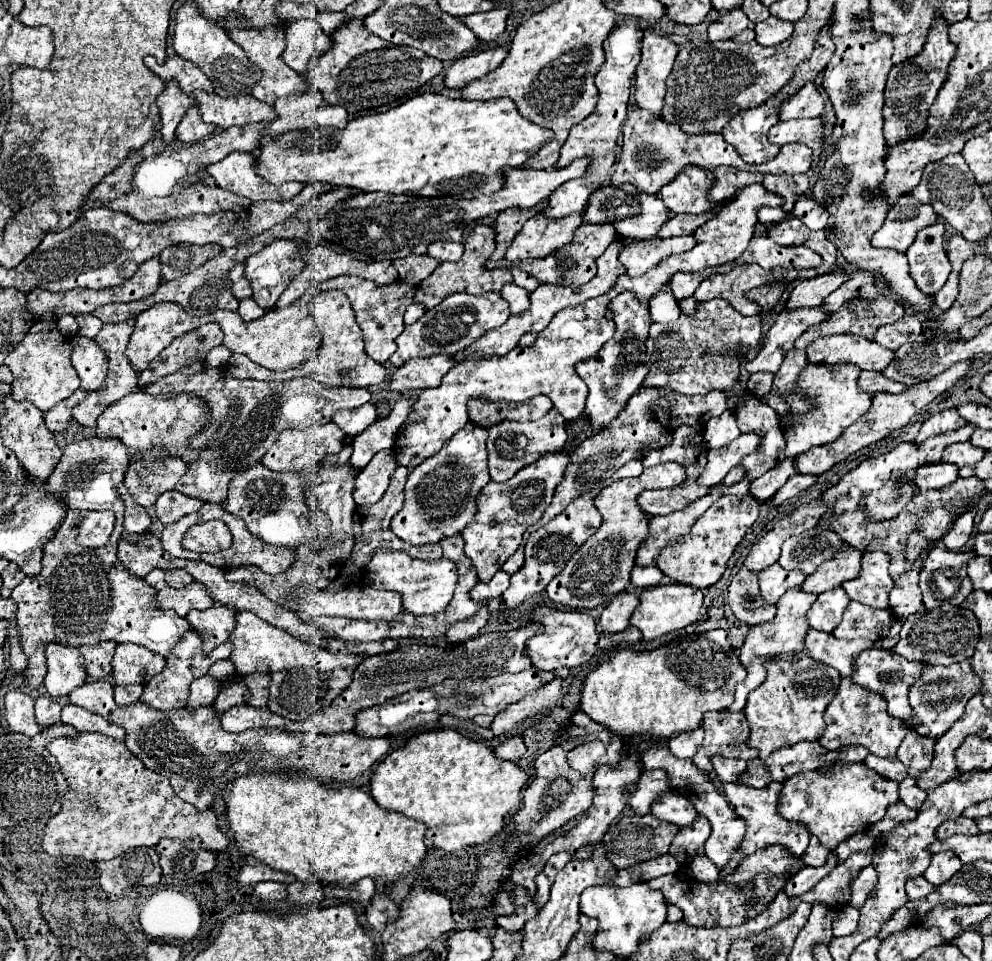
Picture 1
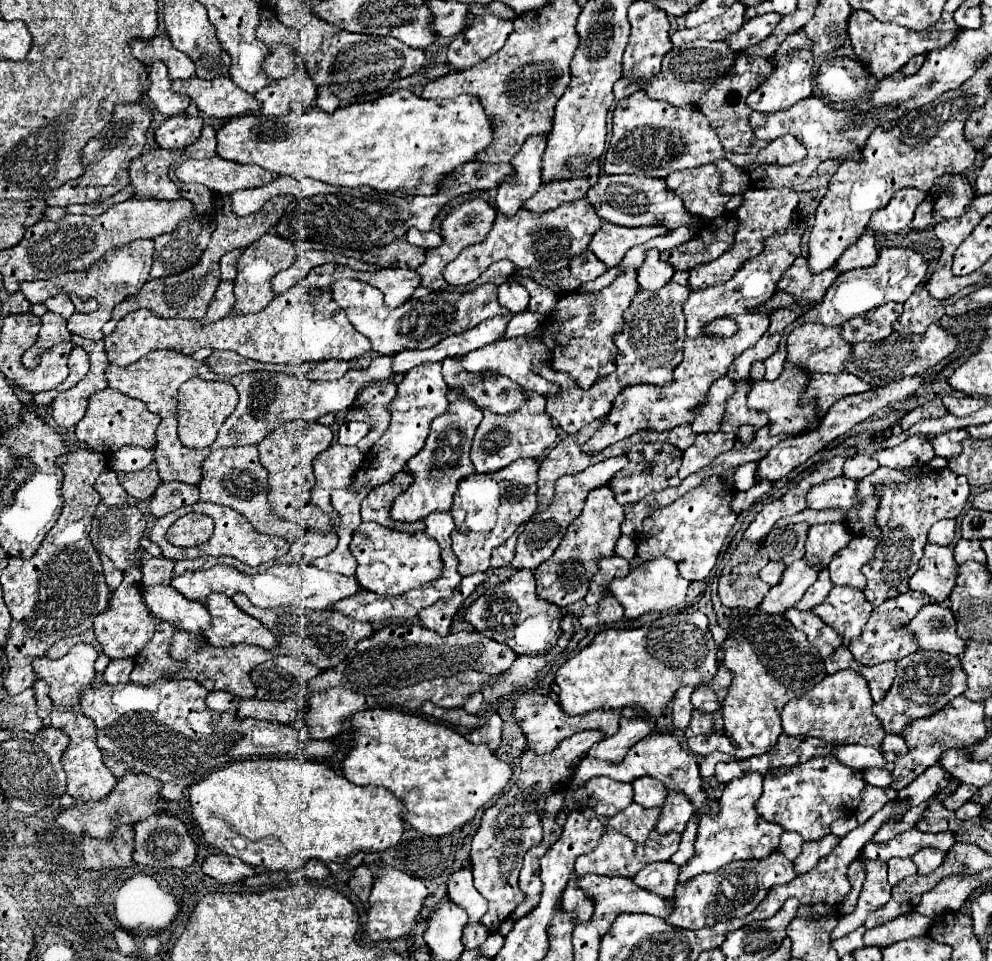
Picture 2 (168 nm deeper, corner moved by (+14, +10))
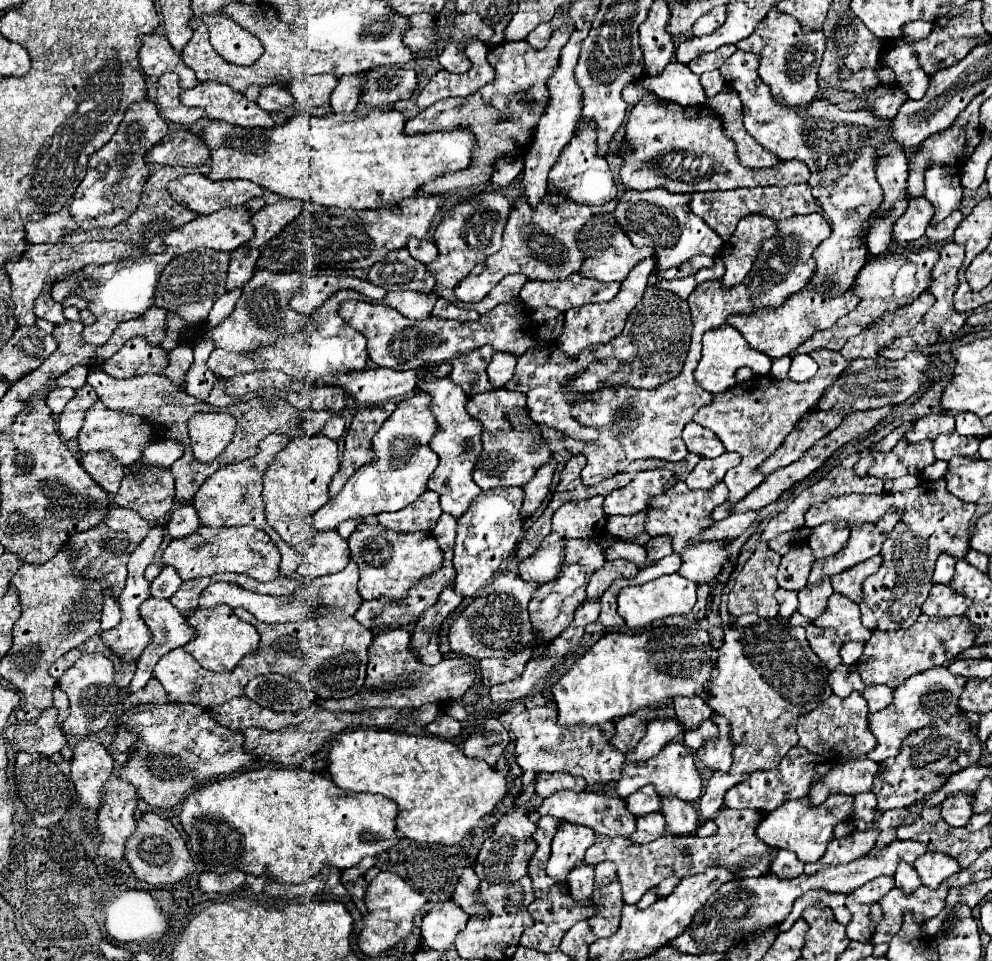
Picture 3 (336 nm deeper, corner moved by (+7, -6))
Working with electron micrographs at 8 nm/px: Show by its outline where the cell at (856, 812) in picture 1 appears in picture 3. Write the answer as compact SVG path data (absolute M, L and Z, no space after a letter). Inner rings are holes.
M837 792L829 796L823 804L819 804L819 808L809 808L807 798L787 800L785 804L781 804L781 808L775 808L773 812L765 814L755 834L769 846L795 852L797 858L803 862L815 862L825 854L827 844L833 840L835 824L845 822L845 820L853 820L853 796Z

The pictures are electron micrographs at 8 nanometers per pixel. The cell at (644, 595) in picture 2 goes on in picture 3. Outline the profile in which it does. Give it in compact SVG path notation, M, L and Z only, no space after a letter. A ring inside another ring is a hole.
M667 574L667 576L659 576L651 582L645 582L641 586L623 588L617 596L619 616L625 620L625 624L629 628L643 628L643 626L647 626L655 620L667 618L667 616L685 616L695 606L695 590L697 590L697 584L693 584L691 580L687 580L679 574Z

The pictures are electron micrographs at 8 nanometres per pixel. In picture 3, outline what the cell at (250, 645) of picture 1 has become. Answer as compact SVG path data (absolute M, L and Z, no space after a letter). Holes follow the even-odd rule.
M213 606L213 608L205 608L205 610L193 610L187 616L189 624L193 624L193 628L197 628L197 638L193 638L185 650L193 654L193 658L199 660L201 666L215 670L215 672L227 672L233 670L241 658L245 658L247 654L255 654L259 648L259 632L255 630L255 626L239 620L235 616L235 612L225 606Z

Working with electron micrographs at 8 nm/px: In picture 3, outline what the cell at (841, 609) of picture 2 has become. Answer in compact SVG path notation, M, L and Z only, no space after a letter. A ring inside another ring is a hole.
M833 594L829 598L825 612L817 620L813 620L813 624L819 628L833 628L845 644L847 642L865 644L871 636L871 630L861 624L859 604L851 602L845 596L839 596L839 594Z

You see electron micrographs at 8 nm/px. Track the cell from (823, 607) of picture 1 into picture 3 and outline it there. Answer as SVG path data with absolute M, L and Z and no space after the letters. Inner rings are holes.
M825 578L817 586L809 586L809 588L799 590L799 608L797 608L797 612L801 616L805 616L809 622L817 620L817 616L821 616L821 612L825 612L825 604L827 604L831 594L833 594L833 588L831 588L829 578Z

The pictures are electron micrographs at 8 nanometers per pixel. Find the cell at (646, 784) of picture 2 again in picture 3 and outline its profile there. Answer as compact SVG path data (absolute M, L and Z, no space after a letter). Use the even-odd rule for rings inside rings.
M651 784L633 792L629 798L625 798L625 802L633 816L647 816L661 810L661 798Z

